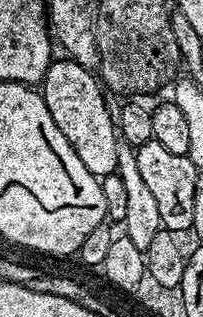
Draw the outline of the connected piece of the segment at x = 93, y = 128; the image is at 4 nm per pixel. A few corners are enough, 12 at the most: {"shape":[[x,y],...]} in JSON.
{"shape":[[56,58],[42,95],[50,118],[98,178],[122,140],[101,81]]}

